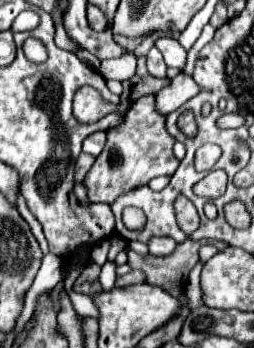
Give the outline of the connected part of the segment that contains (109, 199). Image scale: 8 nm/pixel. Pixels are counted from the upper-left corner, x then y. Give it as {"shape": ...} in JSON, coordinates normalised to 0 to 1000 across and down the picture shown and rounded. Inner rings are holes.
{"shape":[[[606,273],[551,279],[488,330],[480,353],[449,376],[425,376],[417,422],[331,514],[346,572],[370,583],[449,583],[472,560],[583,532],[583,520],[622,503],[685,503],[709,463],[685,451],[677,422],[685,399],[654,376],[654,330],[622,330]]]}

